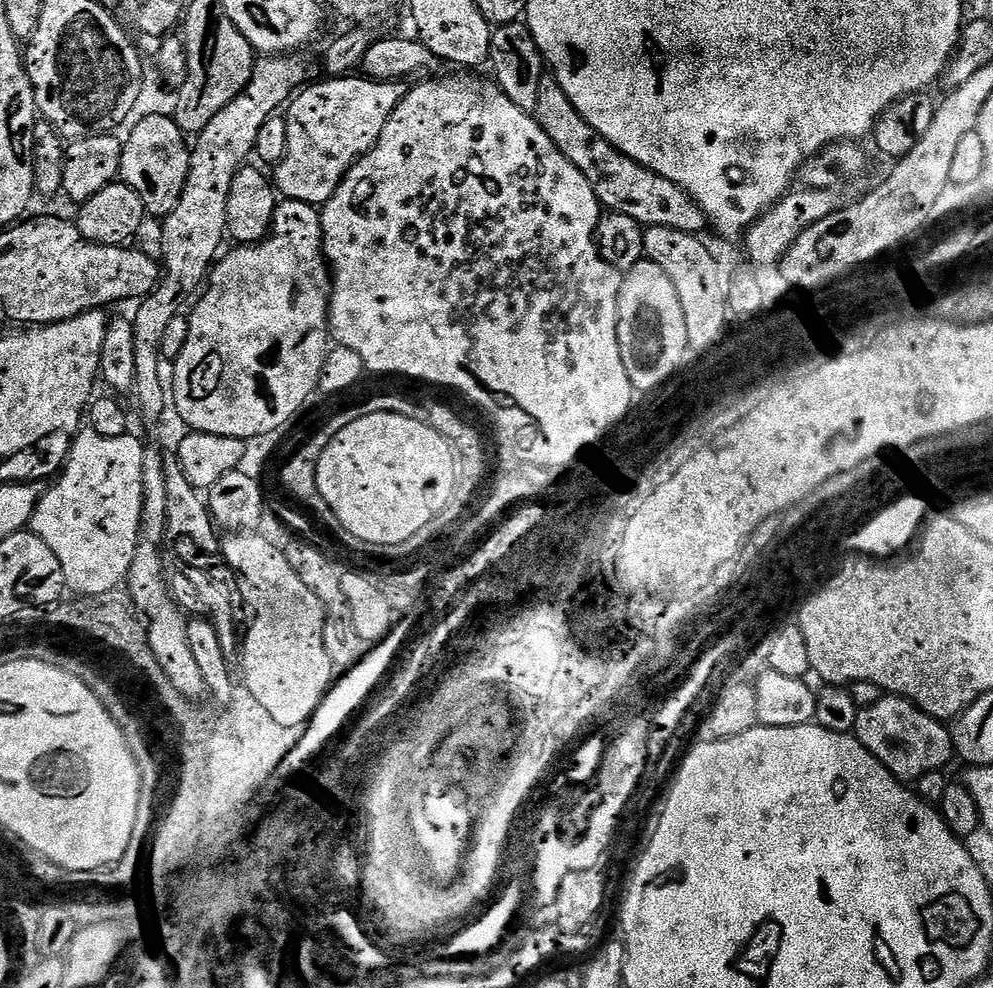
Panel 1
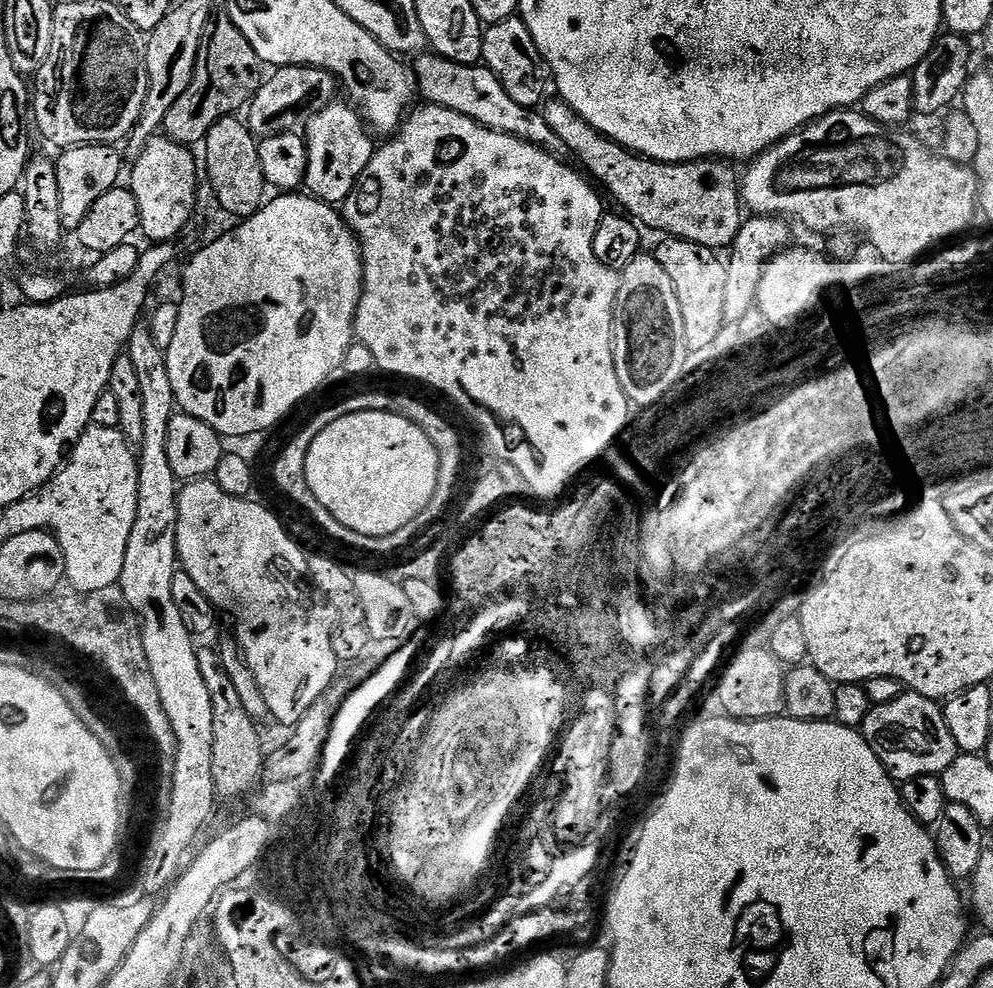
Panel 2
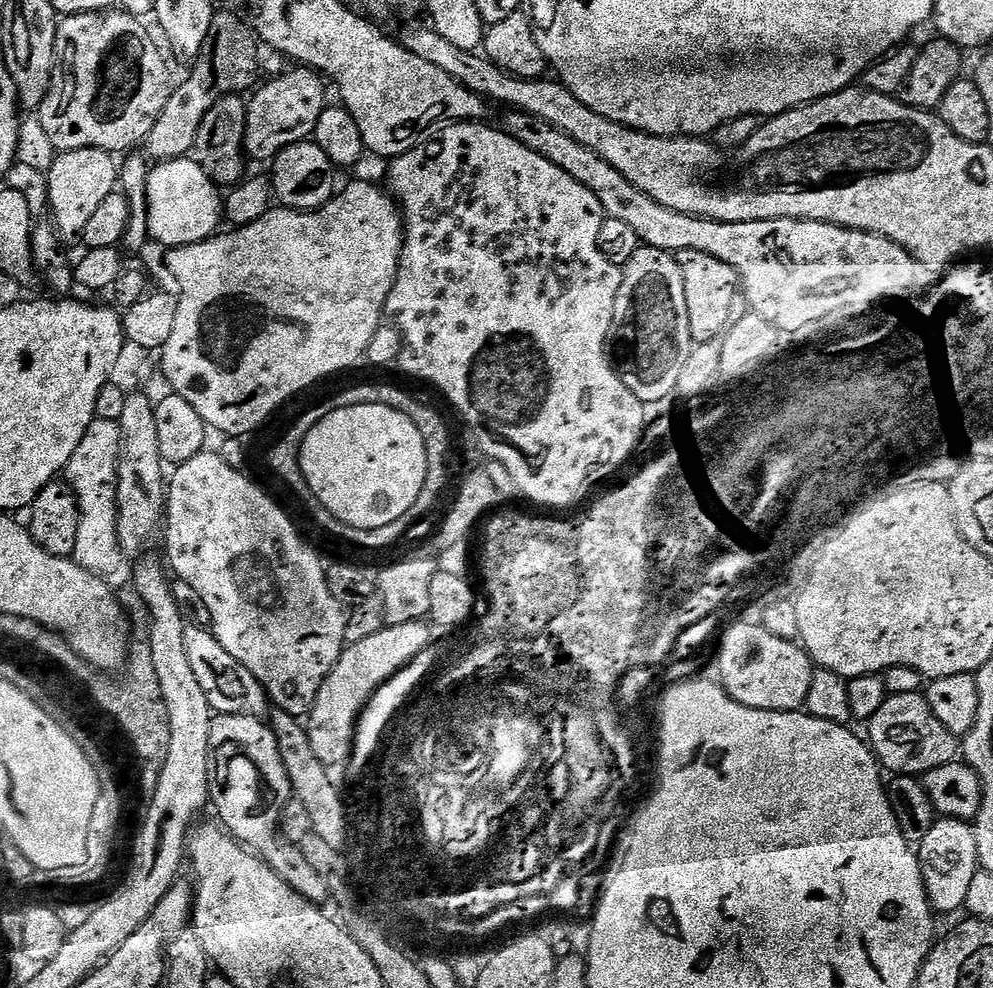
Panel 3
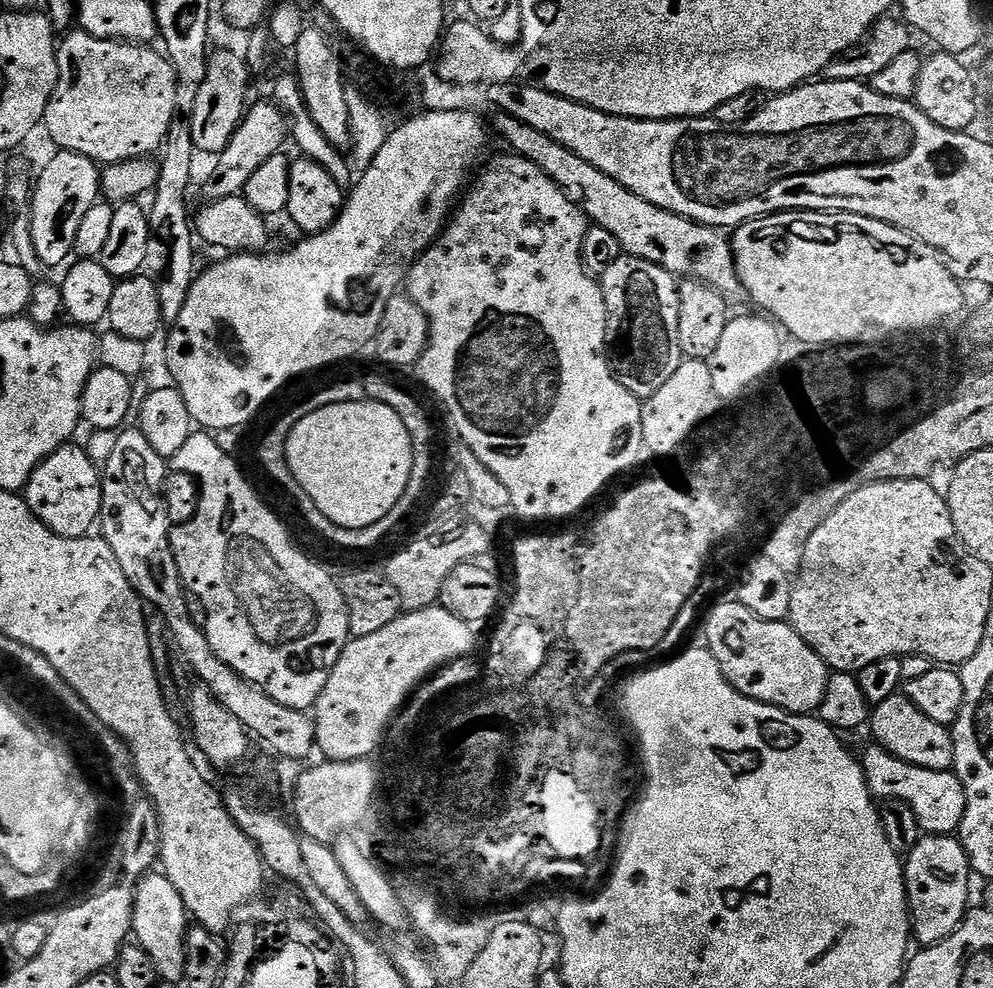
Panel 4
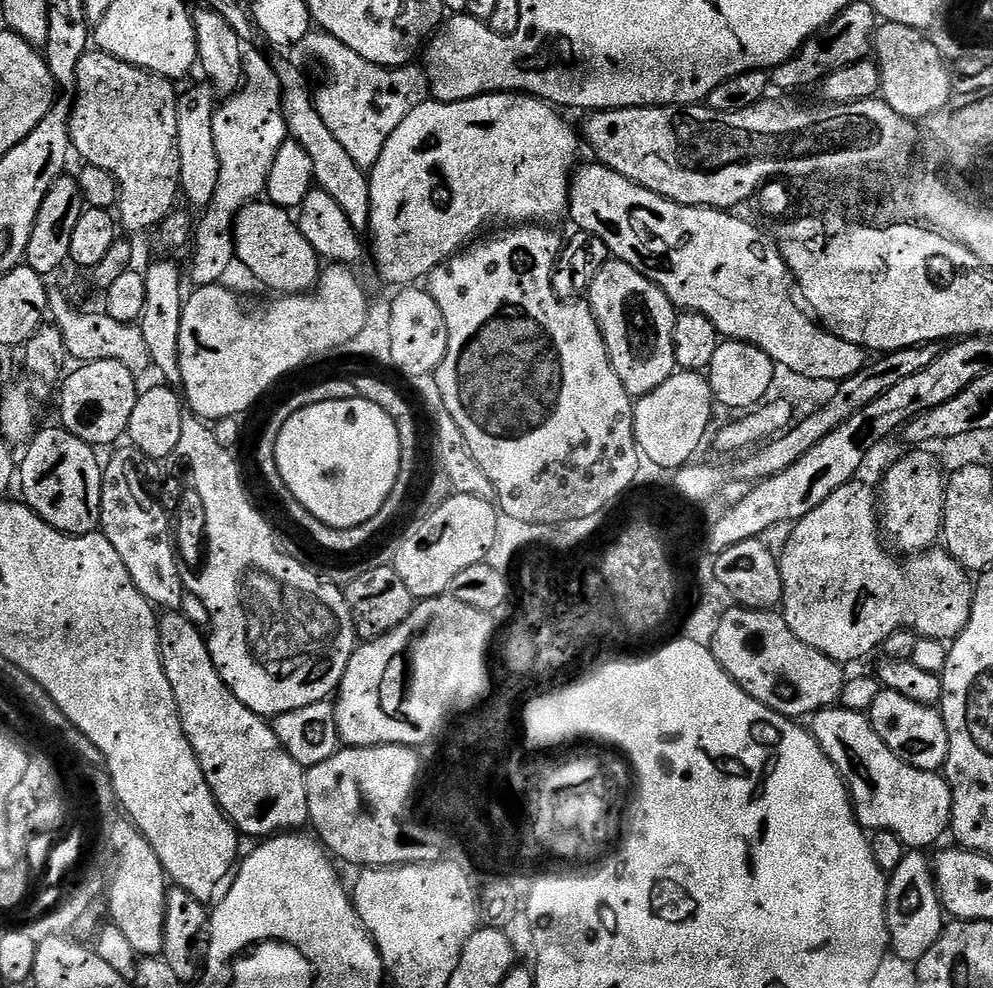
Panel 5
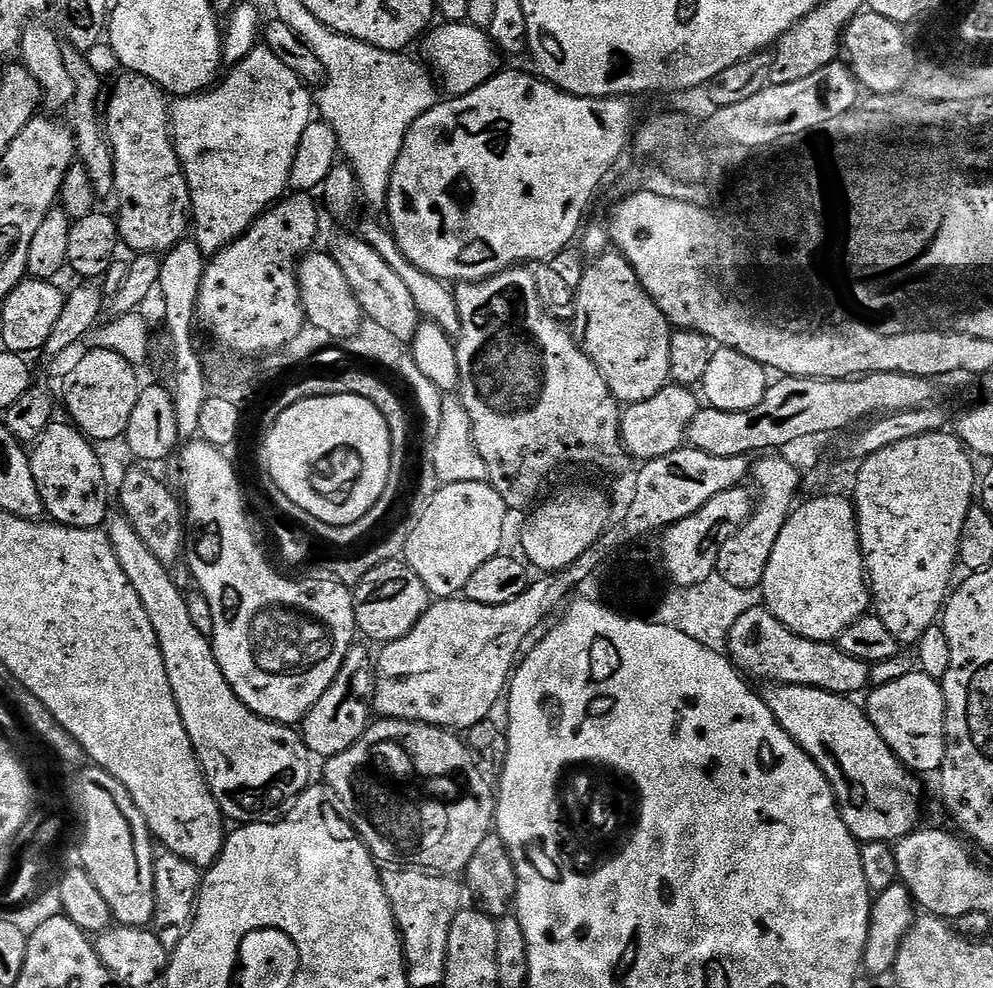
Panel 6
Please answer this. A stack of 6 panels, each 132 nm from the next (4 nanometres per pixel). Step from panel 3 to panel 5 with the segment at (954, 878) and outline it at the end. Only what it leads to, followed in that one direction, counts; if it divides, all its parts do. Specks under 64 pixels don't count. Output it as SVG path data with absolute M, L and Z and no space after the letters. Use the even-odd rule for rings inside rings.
M905 851L888 879L887 924L893 955L912 963L925 956L946 927L946 911L936 886L934 864L923 851Z

